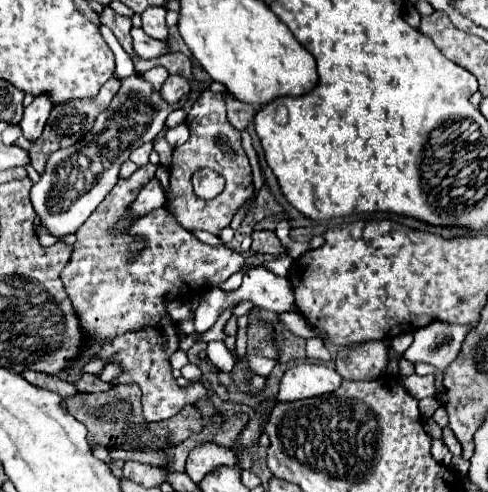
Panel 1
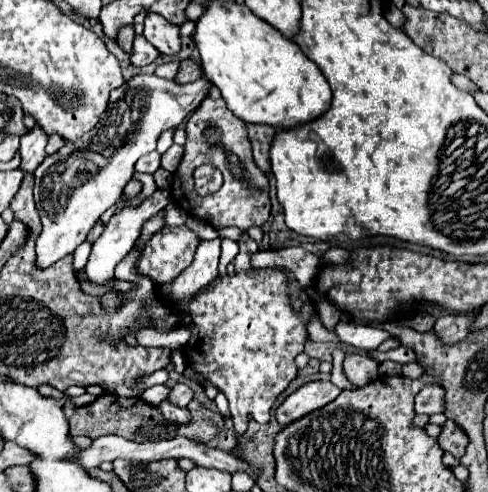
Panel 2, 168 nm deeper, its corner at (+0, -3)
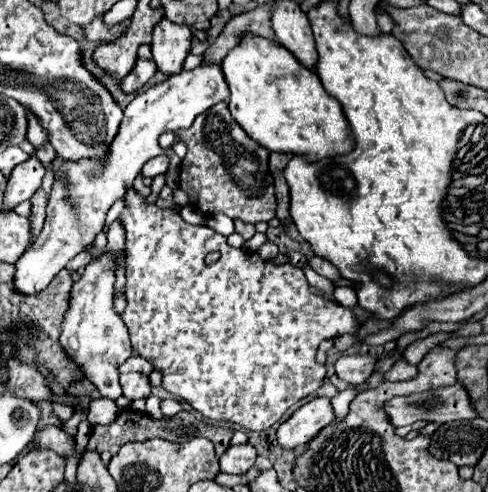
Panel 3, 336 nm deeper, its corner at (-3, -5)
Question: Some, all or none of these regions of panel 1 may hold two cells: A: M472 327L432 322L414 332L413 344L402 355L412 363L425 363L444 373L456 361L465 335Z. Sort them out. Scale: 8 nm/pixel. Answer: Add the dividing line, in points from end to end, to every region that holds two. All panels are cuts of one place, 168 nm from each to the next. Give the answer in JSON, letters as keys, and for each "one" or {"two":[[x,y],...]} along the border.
{"A":"one"}

